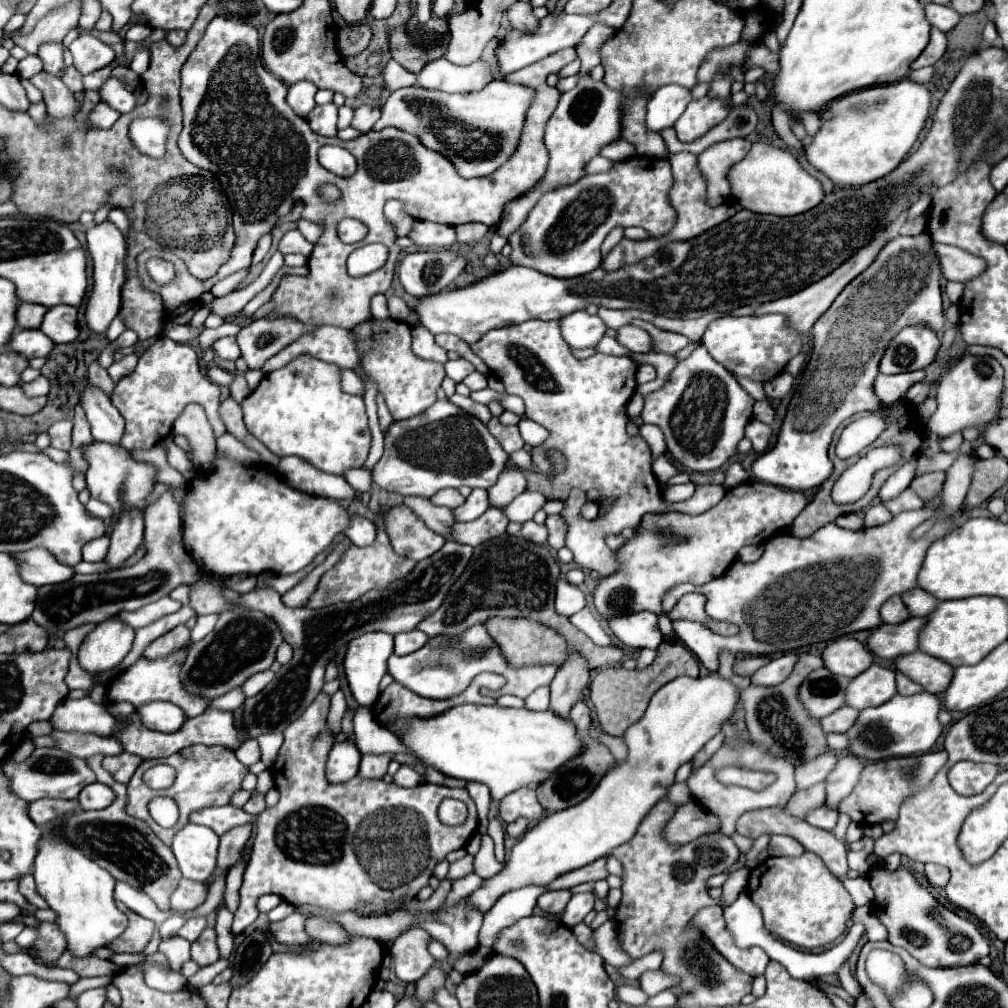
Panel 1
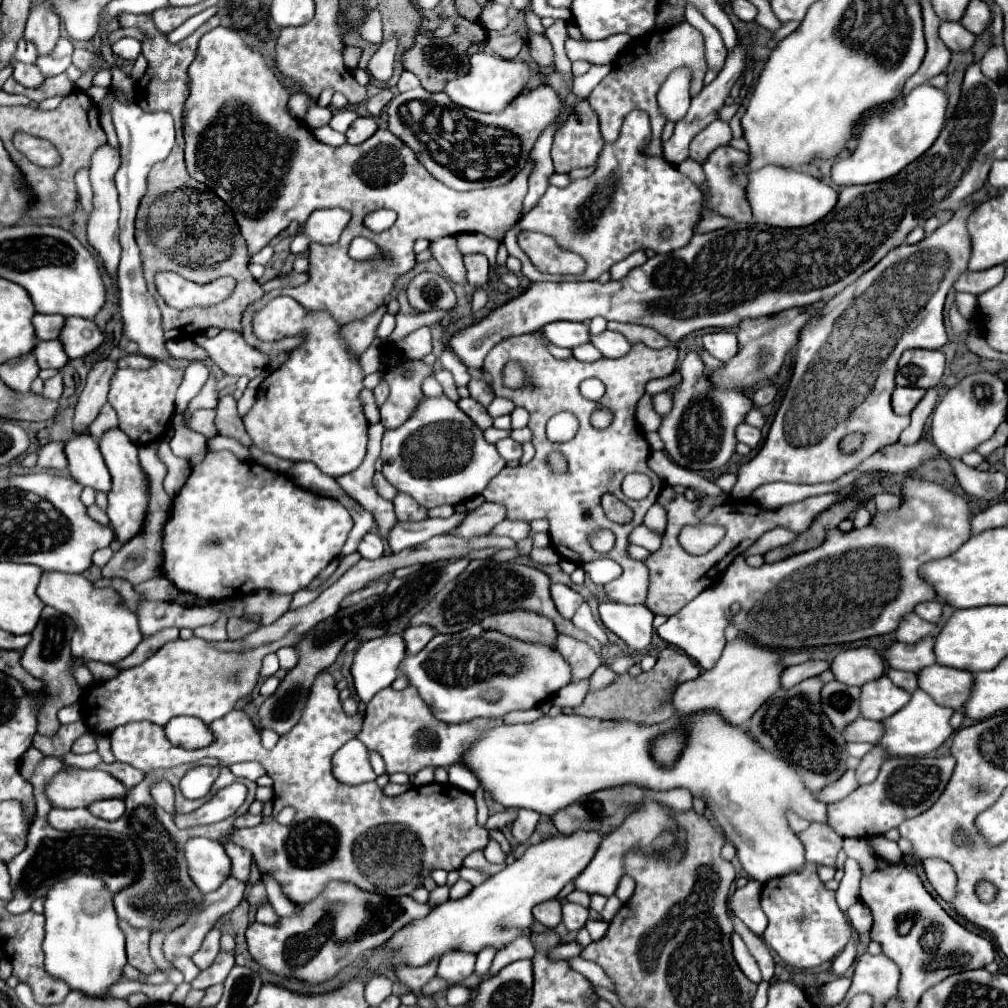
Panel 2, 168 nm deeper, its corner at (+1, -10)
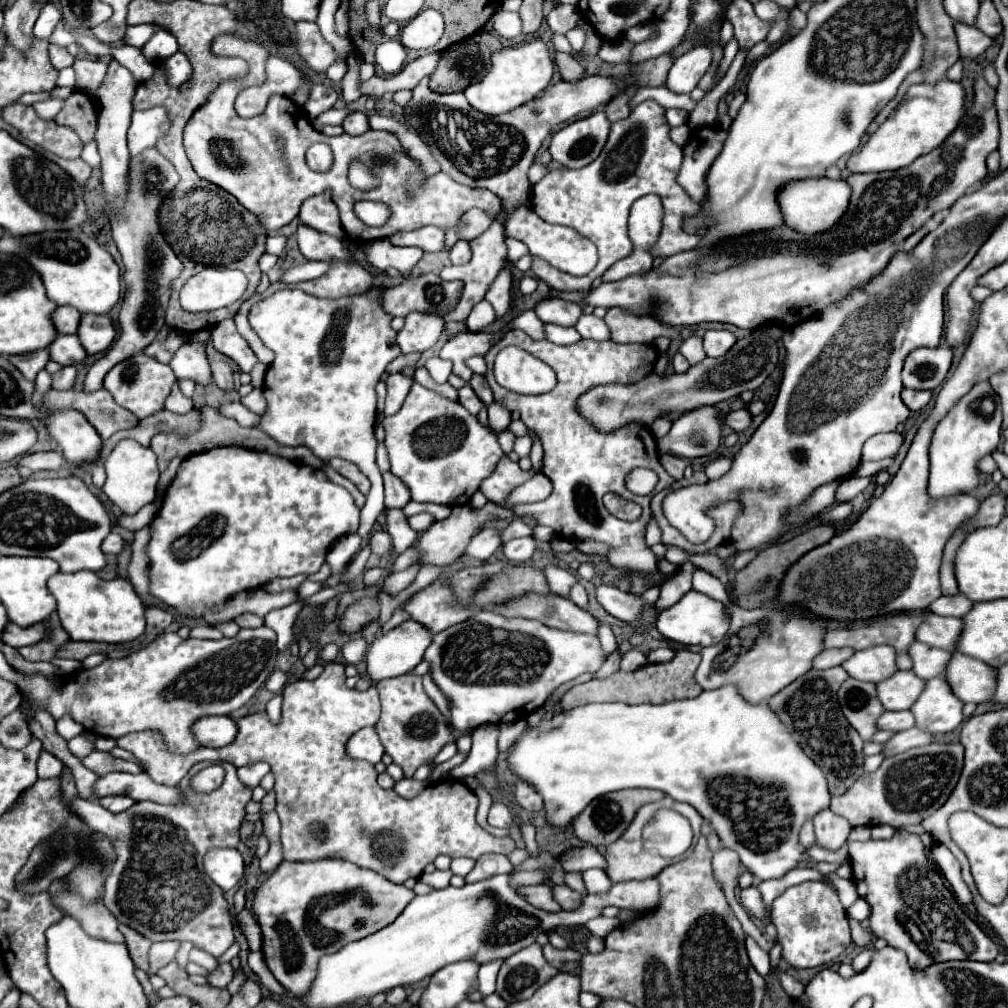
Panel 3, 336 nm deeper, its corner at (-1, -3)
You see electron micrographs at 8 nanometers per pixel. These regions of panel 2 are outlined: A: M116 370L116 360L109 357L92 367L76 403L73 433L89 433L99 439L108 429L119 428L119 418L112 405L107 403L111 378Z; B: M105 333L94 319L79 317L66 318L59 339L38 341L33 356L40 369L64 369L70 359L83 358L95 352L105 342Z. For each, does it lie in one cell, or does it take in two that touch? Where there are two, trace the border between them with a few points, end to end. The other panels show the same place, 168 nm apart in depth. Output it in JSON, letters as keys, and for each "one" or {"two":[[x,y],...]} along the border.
{"A":{"two":[[106,403],[99,409],[99,412],[86,427],[89,432]]},"B":{"two":[[59,338],[63,350],[71,358]]}}

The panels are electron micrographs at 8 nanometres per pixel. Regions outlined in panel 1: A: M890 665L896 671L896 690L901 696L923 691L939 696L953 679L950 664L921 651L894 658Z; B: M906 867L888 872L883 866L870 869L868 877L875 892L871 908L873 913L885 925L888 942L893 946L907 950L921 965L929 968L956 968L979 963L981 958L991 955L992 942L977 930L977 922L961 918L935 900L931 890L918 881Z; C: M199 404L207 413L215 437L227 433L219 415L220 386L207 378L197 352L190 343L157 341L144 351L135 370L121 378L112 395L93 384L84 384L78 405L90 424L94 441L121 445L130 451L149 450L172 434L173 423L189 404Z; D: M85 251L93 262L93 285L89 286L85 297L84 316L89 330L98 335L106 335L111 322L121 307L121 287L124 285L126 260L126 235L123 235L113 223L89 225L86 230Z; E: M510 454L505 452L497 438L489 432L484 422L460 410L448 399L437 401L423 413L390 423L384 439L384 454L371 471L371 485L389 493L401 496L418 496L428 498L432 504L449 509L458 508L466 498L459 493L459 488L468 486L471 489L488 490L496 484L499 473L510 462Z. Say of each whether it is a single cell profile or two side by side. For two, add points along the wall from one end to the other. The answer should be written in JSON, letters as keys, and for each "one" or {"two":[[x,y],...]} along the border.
{"A":{"two":[[896,673],[903,673],[912,681],[918,683],[924,690]]},"B":"one","C":{"two":[[110,395],[112,405],[124,421],[123,433],[118,441],[119,444]]},"D":"one","E":{"two":[[457,489],[455,487],[445,487],[439,489],[428,498]]}}

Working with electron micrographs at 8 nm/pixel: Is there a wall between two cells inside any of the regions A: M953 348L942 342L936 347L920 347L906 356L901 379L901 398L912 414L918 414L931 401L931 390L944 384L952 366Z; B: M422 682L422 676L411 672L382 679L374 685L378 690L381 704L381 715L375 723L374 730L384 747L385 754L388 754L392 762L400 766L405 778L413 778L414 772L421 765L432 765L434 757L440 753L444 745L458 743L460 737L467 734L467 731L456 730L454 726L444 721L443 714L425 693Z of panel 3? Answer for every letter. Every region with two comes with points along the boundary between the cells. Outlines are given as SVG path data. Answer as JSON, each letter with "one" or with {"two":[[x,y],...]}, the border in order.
{"A":{"two":[[903,388],[917,389],[930,390]]},"B":"one"}

